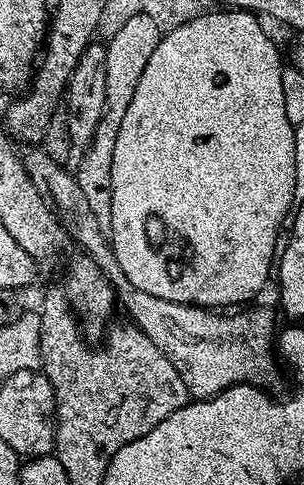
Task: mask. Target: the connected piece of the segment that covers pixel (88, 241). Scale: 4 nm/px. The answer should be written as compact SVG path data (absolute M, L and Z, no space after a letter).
M28 145L23 150L26 173L34 189L46 193L46 198L67 238L71 242L73 239L80 246L77 248L83 254L89 255L100 271L104 272L104 278L112 288L115 298L128 310L127 318L135 323L142 333L146 333L146 337L150 337L150 341L154 341L154 345L162 349L174 369L178 369L178 377L182 377L189 396L211 399L227 387L239 383L264 385L275 373L277 359L274 344L278 339L278 326L276 327L276 315L270 308L252 305L247 309L233 310L231 313L217 313L206 307L162 301L158 297L150 297L150 293L142 293L142 289L130 285L126 273L122 273L106 229L98 225L98 217L94 217L93 211L90 210L75 174L65 164L54 161L54 157L50 157L50 153L46 153L43 146Z

